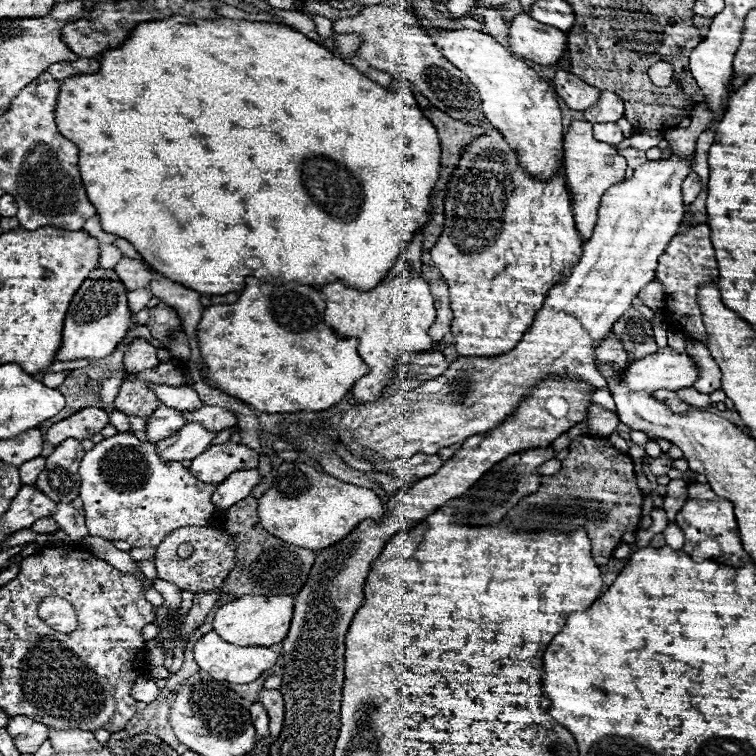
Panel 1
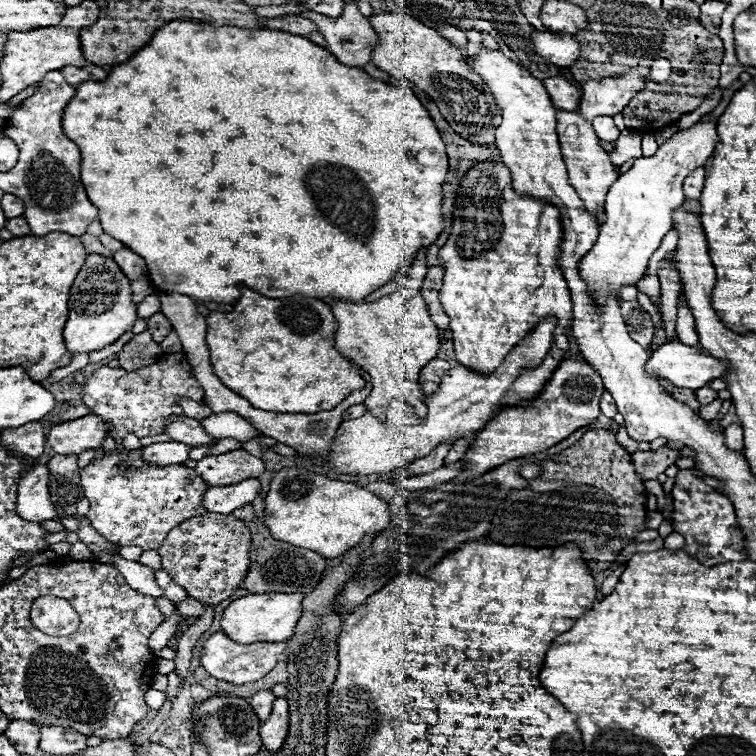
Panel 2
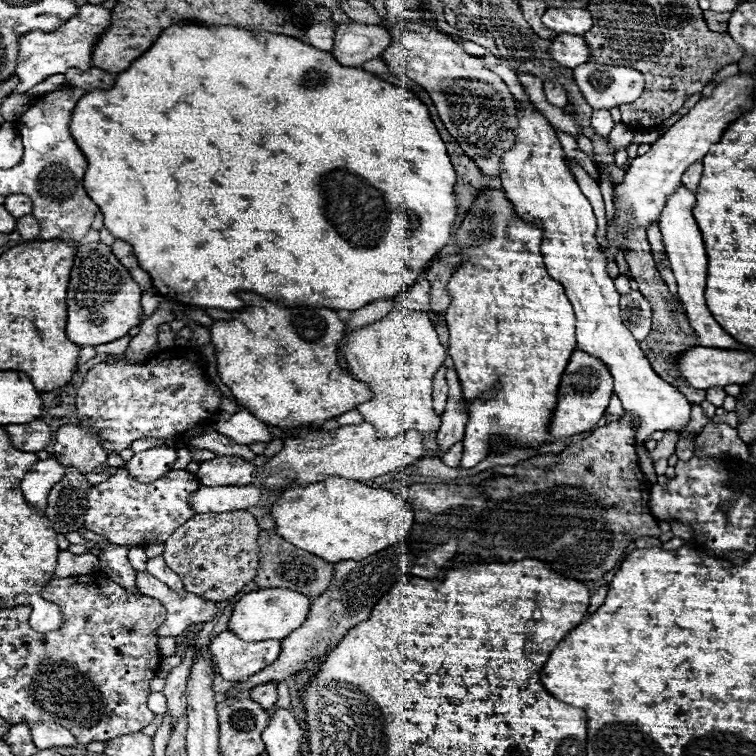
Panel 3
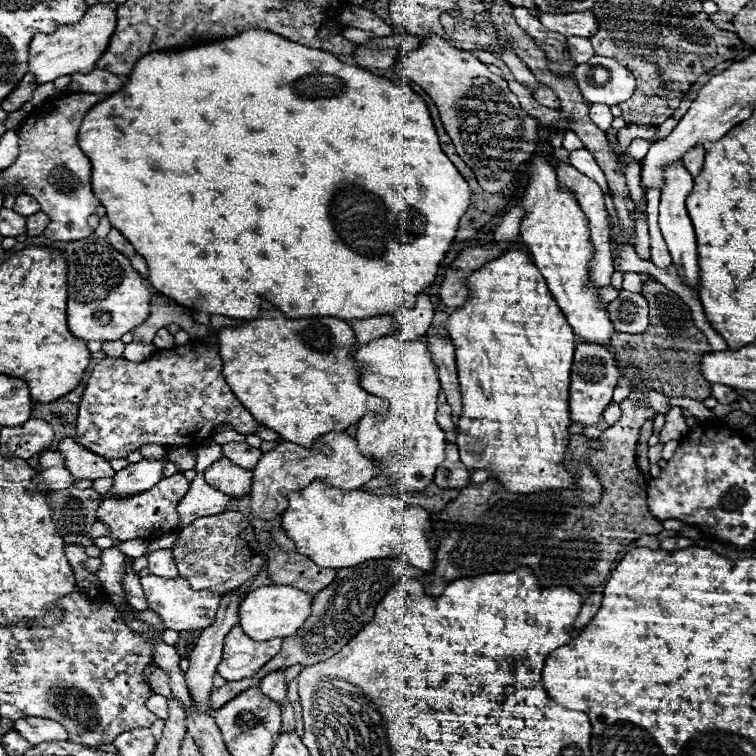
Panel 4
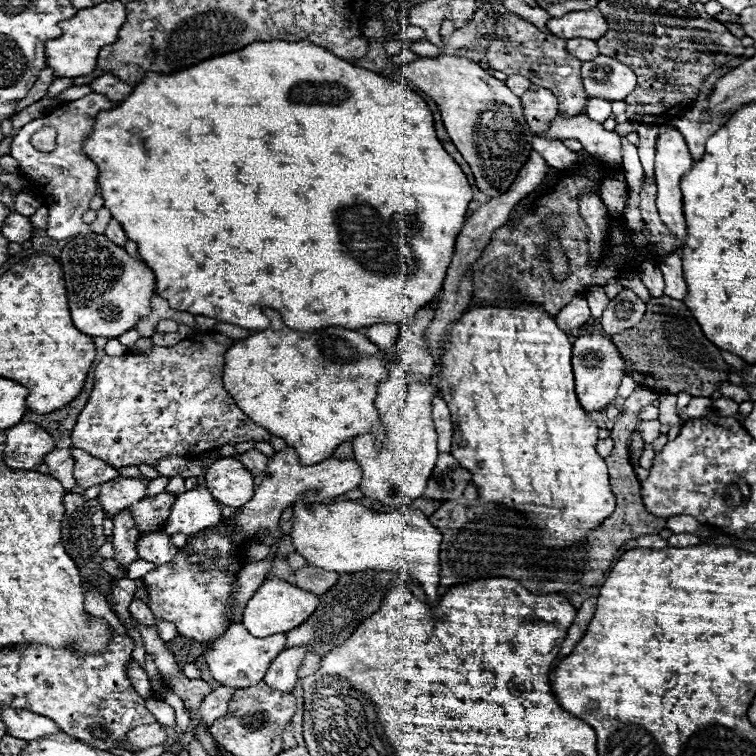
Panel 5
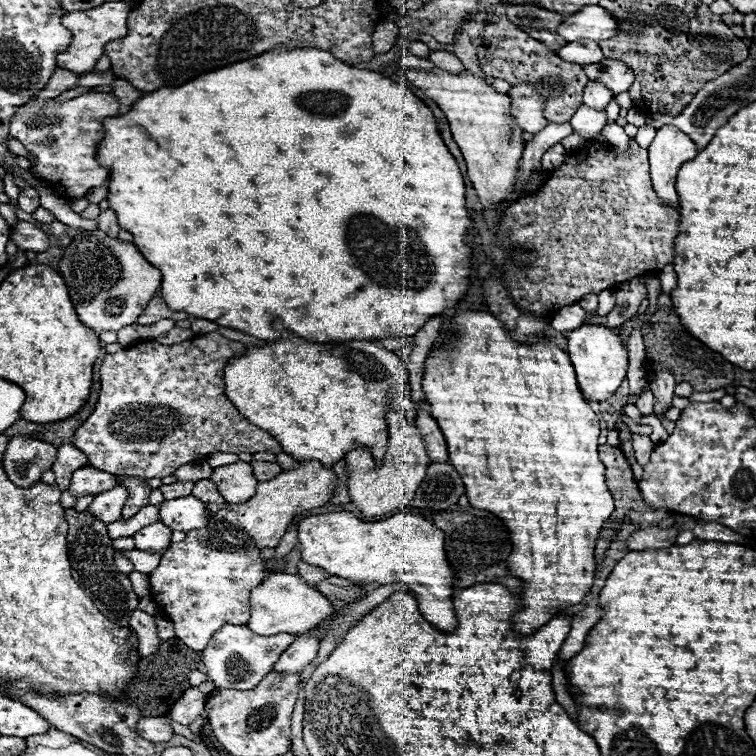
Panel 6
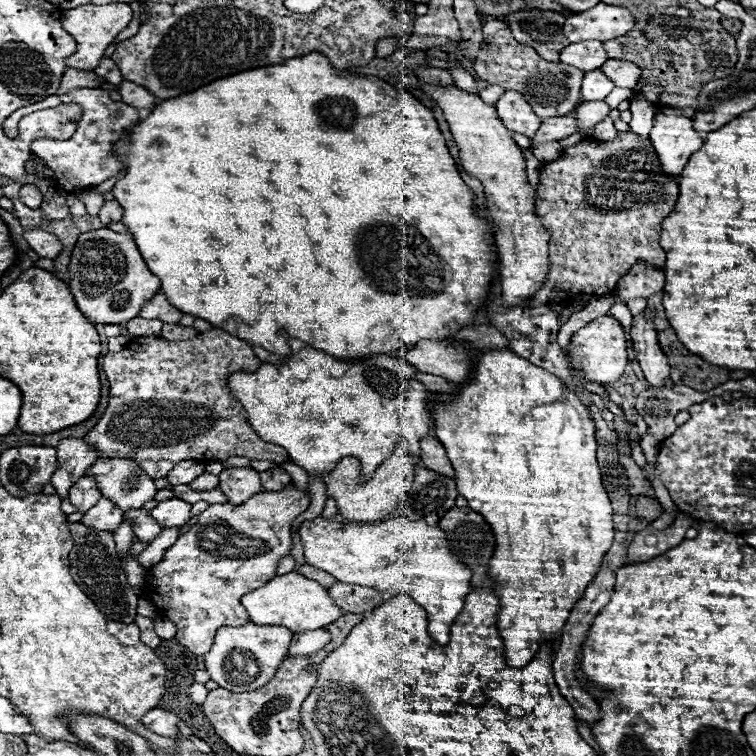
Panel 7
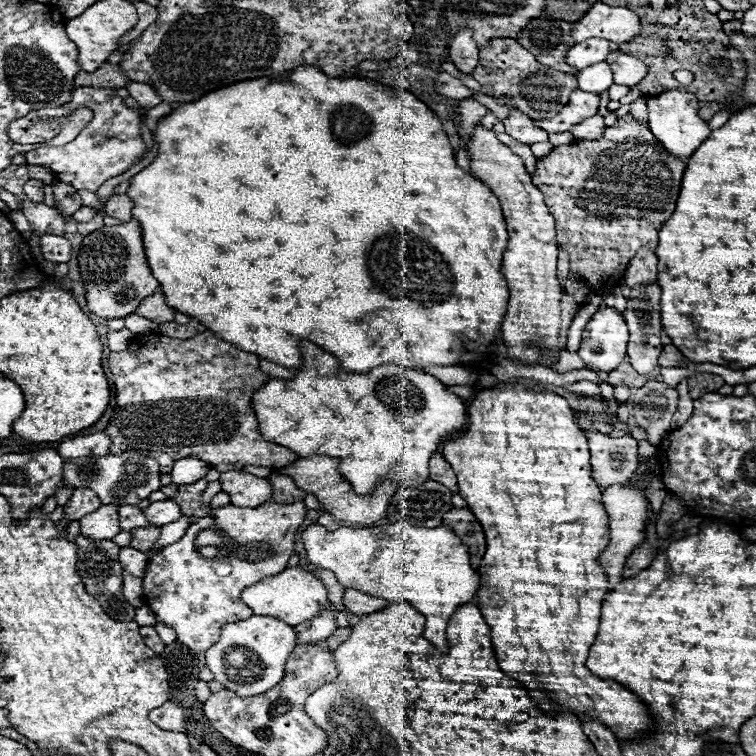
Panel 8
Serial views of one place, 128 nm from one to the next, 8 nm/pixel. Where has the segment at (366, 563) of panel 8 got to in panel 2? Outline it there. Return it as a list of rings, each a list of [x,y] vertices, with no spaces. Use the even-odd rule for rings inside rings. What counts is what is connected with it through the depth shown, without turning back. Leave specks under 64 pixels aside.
[[[284,468],[276,472],[266,496],[266,526],[272,536],[298,548],[308,548],[332,560],[346,554],[362,536],[378,536],[390,524],[390,506],[378,494],[342,480],[314,474],[306,468]]]

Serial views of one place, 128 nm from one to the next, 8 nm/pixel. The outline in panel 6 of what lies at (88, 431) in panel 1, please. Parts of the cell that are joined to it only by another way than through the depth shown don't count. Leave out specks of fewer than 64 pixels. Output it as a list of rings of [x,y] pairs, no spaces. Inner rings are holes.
[[[84,466],[74,472],[70,492],[76,498],[90,496],[90,494],[96,496],[98,492],[106,492],[106,488],[114,488],[114,486],[116,486],[116,478],[112,474],[96,470],[92,466]]]

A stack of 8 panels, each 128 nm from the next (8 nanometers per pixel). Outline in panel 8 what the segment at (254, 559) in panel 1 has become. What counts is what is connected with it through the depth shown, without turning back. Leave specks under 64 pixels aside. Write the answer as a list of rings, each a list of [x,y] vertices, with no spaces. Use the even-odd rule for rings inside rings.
[[[346,590],[344,592],[344,604],[350,612],[354,612],[356,616],[366,616],[372,612],[380,612],[382,608],[386,608],[390,602],[382,600],[382,598],[374,598],[368,594],[362,594],[358,590]]]

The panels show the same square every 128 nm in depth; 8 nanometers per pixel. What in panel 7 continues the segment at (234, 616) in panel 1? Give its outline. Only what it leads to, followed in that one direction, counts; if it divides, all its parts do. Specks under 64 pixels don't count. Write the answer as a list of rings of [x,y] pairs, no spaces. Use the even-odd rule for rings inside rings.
[[[288,572],[284,576],[276,576],[268,584],[264,584],[258,590],[248,592],[242,596],[242,604],[250,614],[250,620],[254,624],[268,624],[268,626],[286,626],[292,632],[306,632],[306,630],[318,630],[322,626],[328,626],[344,616],[342,608],[334,604],[328,590],[322,588],[316,580],[306,580],[298,572]]]

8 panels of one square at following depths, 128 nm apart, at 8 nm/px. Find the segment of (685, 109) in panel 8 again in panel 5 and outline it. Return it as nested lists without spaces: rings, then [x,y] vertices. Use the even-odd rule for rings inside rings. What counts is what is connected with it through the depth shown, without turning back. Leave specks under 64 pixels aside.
[[[660,130],[658,140],[656,140],[656,158],[654,158],[654,174],[656,174],[656,206],[660,212],[662,222],[670,228],[670,232],[684,242],[686,238],[686,222],[684,222],[684,212],[682,212],[682,192],[680,192],[680,180],[692,166],[692,156],[686,146],[684,136],[678,130]]]

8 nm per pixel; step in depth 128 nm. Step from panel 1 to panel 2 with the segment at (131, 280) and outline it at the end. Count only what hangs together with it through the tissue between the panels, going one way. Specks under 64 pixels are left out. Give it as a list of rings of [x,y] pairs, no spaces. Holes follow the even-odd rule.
[[[122,248],[122,250],[114,252],[114,260],[130,280],[136,280],[136,278],[142,278],[148,274],[146,262],[138,254],[134,254],[130,248]]]

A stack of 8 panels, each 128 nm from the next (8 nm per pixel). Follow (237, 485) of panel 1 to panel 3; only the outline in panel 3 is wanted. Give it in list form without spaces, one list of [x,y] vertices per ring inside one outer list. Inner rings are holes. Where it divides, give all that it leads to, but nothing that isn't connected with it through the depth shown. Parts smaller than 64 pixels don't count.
[[[200,486],[190,496],[190,508],[200,512],[234,512],[246,510],[260,500],[258,486]]]

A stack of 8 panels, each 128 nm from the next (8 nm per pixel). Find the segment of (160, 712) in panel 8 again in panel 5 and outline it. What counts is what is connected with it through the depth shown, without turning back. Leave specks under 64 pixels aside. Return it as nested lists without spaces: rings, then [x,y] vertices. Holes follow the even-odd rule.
[[[154,722],[154,724],[144,724],[144,726],[136,726],[132,732],[128,732],[126,740],[136,748],[136,750],[144,750],[156,744],[162,744],[166,740],[166,730],[162,724]]]

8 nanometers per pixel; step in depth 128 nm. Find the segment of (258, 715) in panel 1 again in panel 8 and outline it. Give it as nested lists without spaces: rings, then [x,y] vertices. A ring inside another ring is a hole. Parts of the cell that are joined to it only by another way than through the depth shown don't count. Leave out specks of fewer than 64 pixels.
[[[332,606],[324,608],[322,614],[314,616],[314,620],[308,620],[306,624],[298,624],[294,630],[298,634],[298,644],[316,644],[318,640],[328,638],[336,630],[334,608]]]

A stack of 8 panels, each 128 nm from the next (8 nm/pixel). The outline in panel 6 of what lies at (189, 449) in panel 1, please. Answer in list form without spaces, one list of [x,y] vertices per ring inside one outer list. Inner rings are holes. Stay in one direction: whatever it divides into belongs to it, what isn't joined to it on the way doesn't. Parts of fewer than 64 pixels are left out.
[[[116,486],[108,492],[98,494],[92,504],[88,506],[88,512],[94,512],[94,516],[98,516],[98,520],[102,520],[104,524],[112,524],[114,520],[122,520],[122,506],[128,498],[126,488]]]

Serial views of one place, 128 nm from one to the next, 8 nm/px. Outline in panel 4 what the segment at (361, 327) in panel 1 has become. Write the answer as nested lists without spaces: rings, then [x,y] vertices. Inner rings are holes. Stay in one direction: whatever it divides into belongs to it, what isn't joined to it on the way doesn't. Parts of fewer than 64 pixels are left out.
[[[394,332],[392,336],[372,340],[356,352],[356,362],[364,364],[364,368],[360,372],[362,388],[382,400],[388,400],[388,404],[390,404],[386,420],[378,422],[378,418],[374,414],[366,414],[362,418],[362,422],[358,424],[356,440],[358,440],[360,452],[370,456],[370,460],[374,460],[380,466],[378,476],[390,478],[392,486],[400,486],[408,492],[422,492],[432,482],[436,466],[444,460],[444,448],[442,448],[444,432],[440,430],[440,426],[434,420],[440,382],[438,382],[434,362],[430,360],[430,352],[426,350],[426,336],[420,336],[416,342],[406,342],[400,332]]]

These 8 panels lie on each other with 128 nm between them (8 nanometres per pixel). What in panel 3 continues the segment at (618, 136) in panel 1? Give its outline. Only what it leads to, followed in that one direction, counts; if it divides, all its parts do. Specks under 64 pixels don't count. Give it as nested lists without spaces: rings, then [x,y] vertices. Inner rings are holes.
[[[602,110],[602,112],[592,112],[592,126],[594,126],[594,130],[596,130],[600,136],[608,136],[610,130],[612,130],[612,126],[614,126],[610,112],[606,112],[606,110]]]

